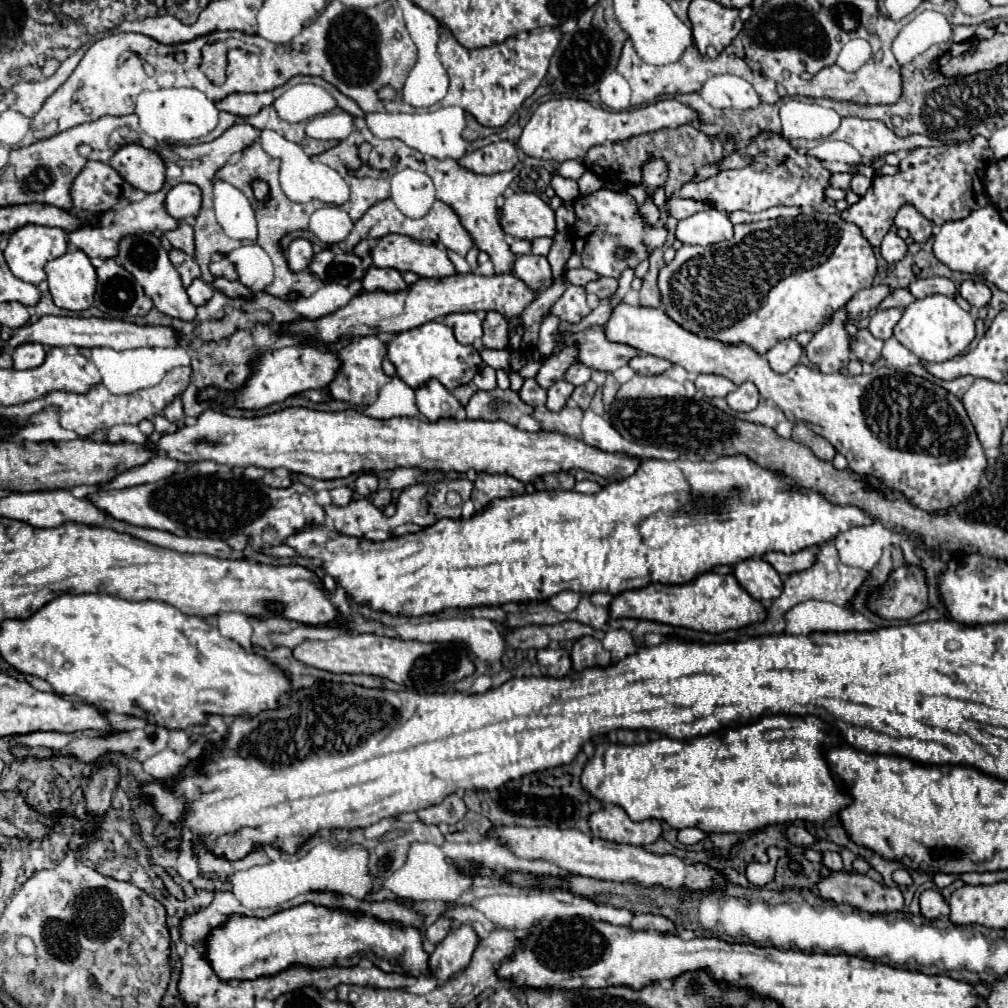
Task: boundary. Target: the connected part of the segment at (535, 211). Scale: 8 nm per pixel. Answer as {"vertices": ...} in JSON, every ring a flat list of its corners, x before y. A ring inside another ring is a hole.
{"vertices":[[515,192,505,198,501,210,501,228,505,234,521,240,553,236,557,232,555,212,537,194]]}

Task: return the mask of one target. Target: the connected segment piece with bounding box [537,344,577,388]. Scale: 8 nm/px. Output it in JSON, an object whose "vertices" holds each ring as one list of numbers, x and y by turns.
{"vertices":[[573,344,563,348,557,356,551,356,545,360,545,364,537,374,537,382,543,388,551,388,557,380,565,376,565,372,569,370,569,364,577,364,577,348,573,348]]}

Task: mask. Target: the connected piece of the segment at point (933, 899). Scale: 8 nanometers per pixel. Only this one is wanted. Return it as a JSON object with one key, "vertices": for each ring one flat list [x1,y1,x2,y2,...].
{"vertices":[[927,890,921,894,921,914,927,920,939,920,949,916,949,904,937,890]]}

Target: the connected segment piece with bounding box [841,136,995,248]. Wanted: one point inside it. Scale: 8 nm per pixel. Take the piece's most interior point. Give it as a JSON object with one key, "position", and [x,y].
{"position":[950,188]}

